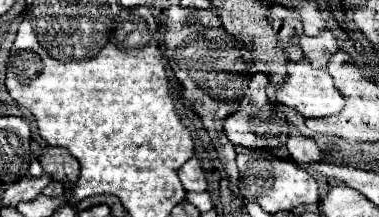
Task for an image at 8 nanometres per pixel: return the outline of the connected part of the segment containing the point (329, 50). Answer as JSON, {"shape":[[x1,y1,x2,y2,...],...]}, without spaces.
{"shape":[[325,32,321,36,313,36,313,38,303,34,299,44,301,44,305,56,311,60,311,64,315,64,317,68,321,68,321,64,325,62,325,56,331,58,339,50,337,40,335,40,335,36,331,32]]}

